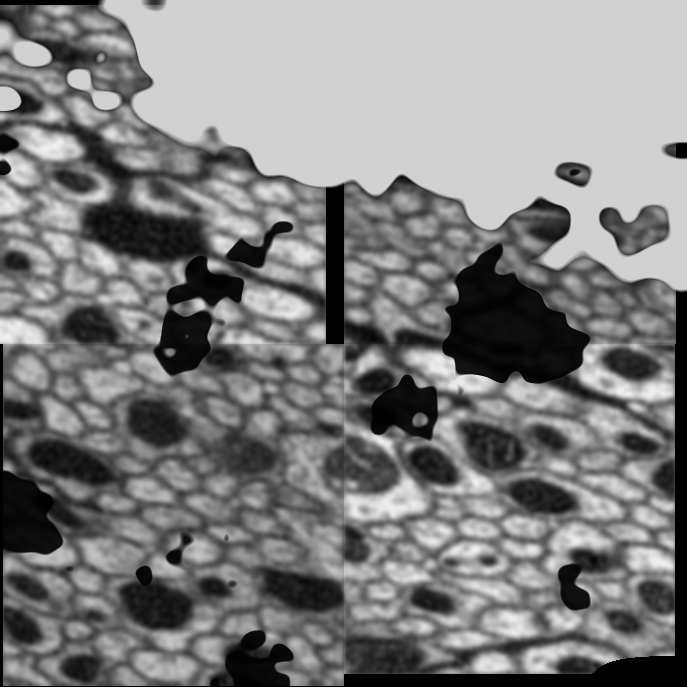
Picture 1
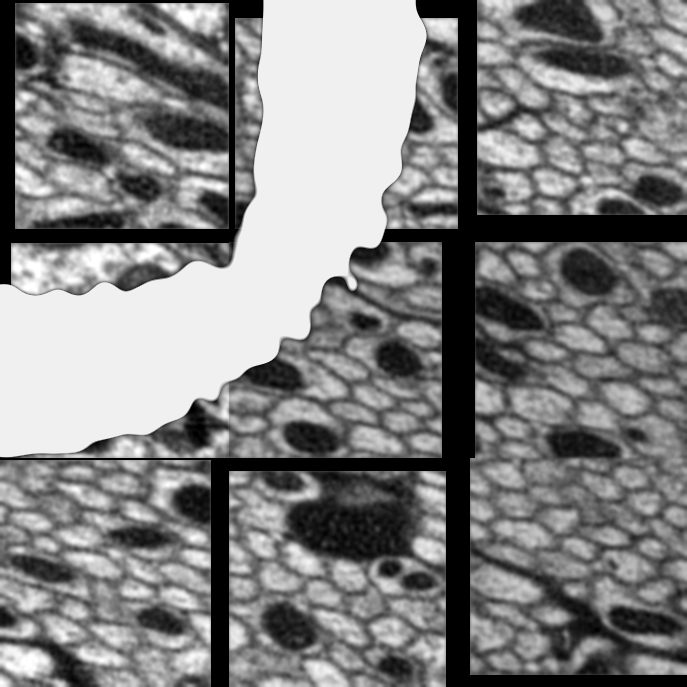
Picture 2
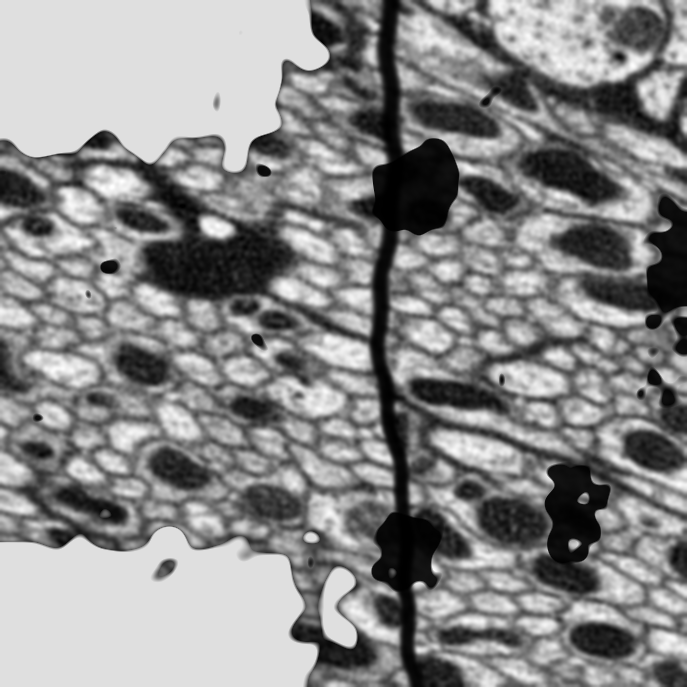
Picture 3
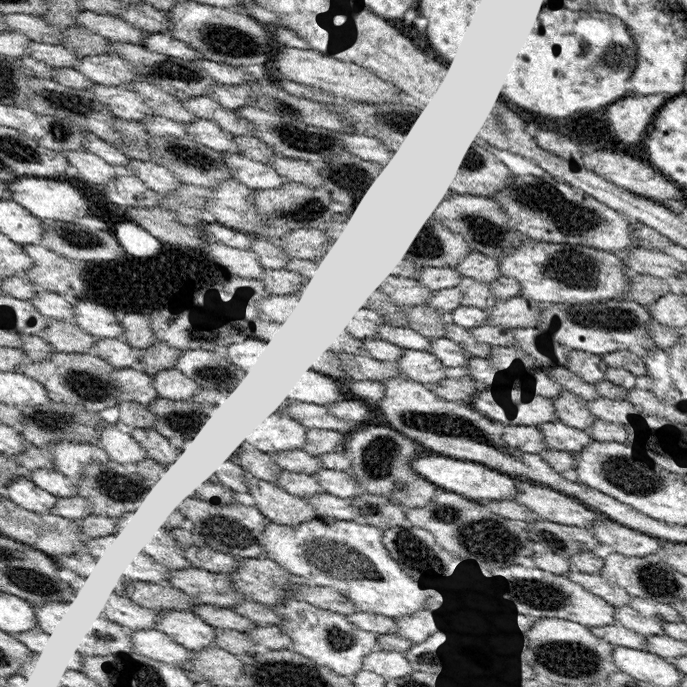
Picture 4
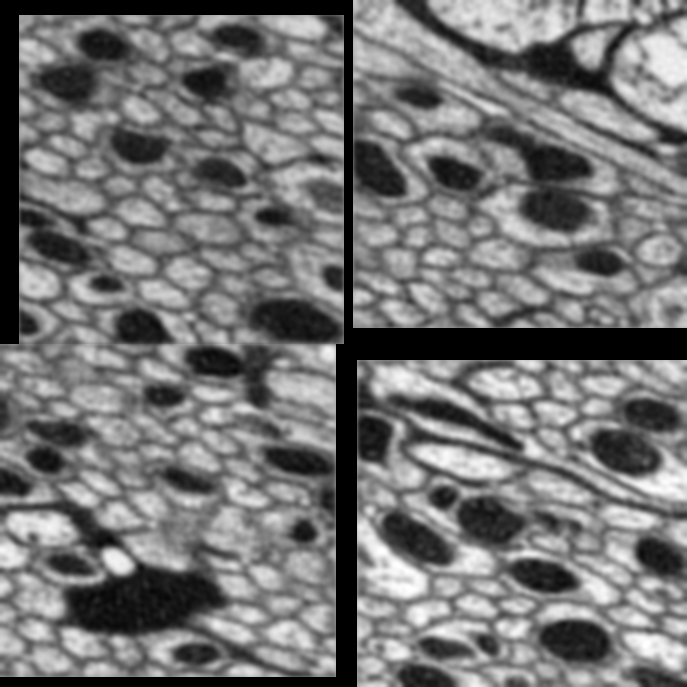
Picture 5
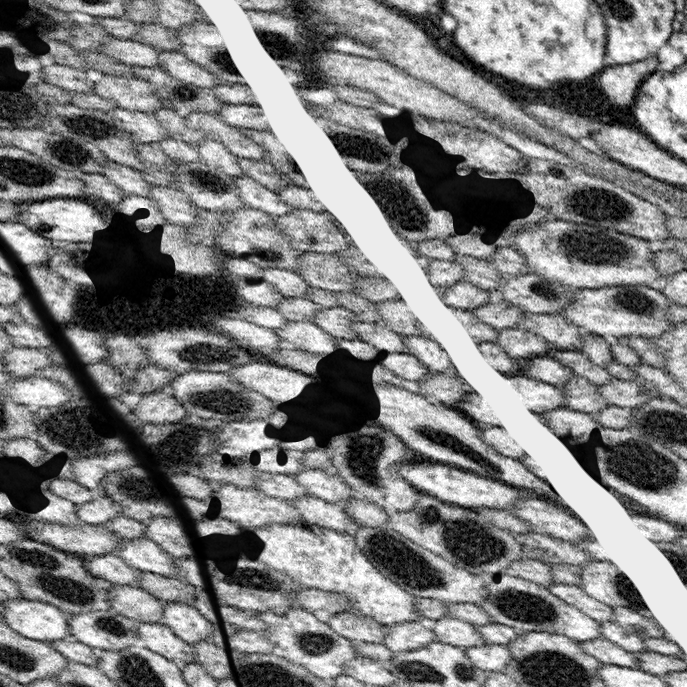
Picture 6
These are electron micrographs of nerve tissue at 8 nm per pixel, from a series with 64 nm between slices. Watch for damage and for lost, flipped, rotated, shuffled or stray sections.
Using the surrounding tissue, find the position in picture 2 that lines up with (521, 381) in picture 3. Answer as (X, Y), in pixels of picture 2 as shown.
(501, 153)

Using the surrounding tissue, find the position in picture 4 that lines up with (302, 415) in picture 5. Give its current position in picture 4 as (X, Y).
(322, 96)

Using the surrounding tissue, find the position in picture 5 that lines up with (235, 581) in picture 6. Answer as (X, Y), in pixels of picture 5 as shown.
(266, 218)

